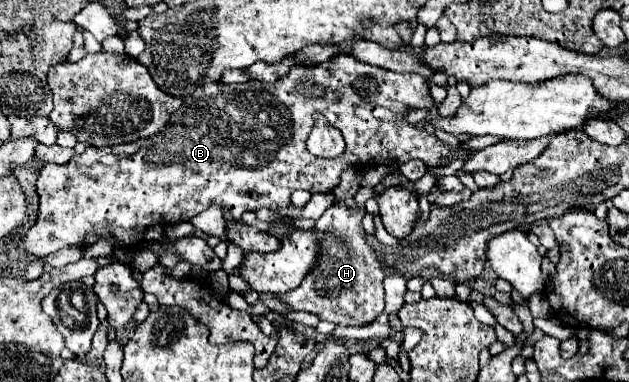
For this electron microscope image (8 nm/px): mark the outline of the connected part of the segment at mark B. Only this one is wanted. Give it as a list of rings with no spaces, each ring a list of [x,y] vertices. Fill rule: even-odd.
[[[336,55],[336,57],[330,57],[328,61],[320,63],[320,65],[314,65],[314,67],[306,67],[306,65],[294,65],[288,75],[284,75],[282,79],[278,79],[276,83],[258,83],[258,81],[246,81],[246,83],[236,83],[236,85],[226,85],[226,83],[208,83],[208,85],[202,85],[198,87],[190,97],[186,97],[184,105],[170,117],[170,121],[166,123],[166,127],[156,133],[154,137],[148,137],[148,139],[138,139],[138,141],[132,141],[132,143],[122,143],[122,145],[114,145],[114,147],[88,147],[82,155],[74,155],[68,163],[64,165],[56,165],[56,163],[46,163],[42,169],[40,169],[40,175],[38,175],[38,181],[36,181],[36,191],[40,195],[40,209],[38,209],[38,217],[36,217],[36,223],[28,229],[28,233],[24,235],[22,239],[22,245],[26,249],[26,253],[34,253],[34,255],[50,255],[54,251],[60,251],[64,247],[88,247],[92,245],[96,239],[106,239],[108,243],[112,243],[113,247],[139,247],[144,243],[144,231],[150,227],[150,225],[176,225],[180,221],[190,221],[192,217],[200,215],[202,211],[206,211],[212,203],[226,209],[230,215],[232,215],[232,222],[234,223],[233,228],[229,229],[227,233],[227,239],[236,244],[240,245],[246,253],[250,251],[260,251],[260,253],[270,253],[274,249],[280,247],[280,239],[272,237],[272,235],[266,235],[256,227],[248,224],[238,224],[242,213],[246,211],[258,211],[262,207],[290,207],[290,193],[294,189],[308,189],[308,191],[332,191],[338,183],[340,183],[340,173],[348,167],[348,165],[354,165],[354,167],[362,167],[362,165],[372,165],[372,163],[386,163],[390,159],[398,159],[398,163],[406,163],[410,159],[420,159],[424,161],[426,165],[448,165],[452,159],[466,159],[468,157],[468,151],[464,151],[462,147],[458,147],[456,155],[450,153],[450,147],[446,143],[442,143],[440,139],[436,139],[434,135],[426,133],[426,131],[420,131],[416,129],[414,125],[408,125],[404,121],[408,109],[430,109],[434,103],[432,103],[432,97],[430,97],[430,89],[428,89],[428,79],[418,73],[394,73],[394,71],[386,71],[386,69],[380,69],[380,67],[372,67],[372,65],[364,65],[362,61],[350,57],[350,55]],[[316,113],[322,113],[326,117],[326,121],[330,125],[334,125],[336,129],[342,131],[344,139],[346,139],[346,151],[344,155],[340,157],[334,157],[334,159],[322,159],[322,157],[314,157],[308,153],[306,149],[306,139],[310,135],[310,129],[314,127],[314,115]]]

